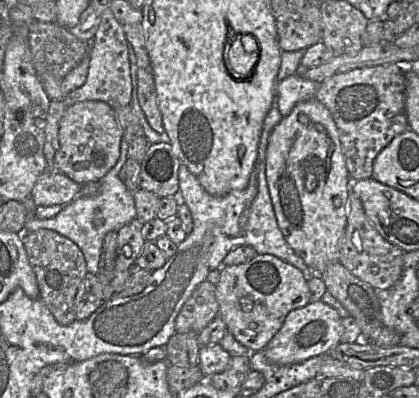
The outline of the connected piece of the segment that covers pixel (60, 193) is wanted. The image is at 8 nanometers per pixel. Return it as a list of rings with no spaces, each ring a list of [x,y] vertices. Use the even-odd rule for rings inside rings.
[[[46,169],[39,176],[30,193],[31,199],[37,206],[36,217],[40,219],[53,218],[64,205],[78,197],[81,188],[81,184],[63,173]]]

